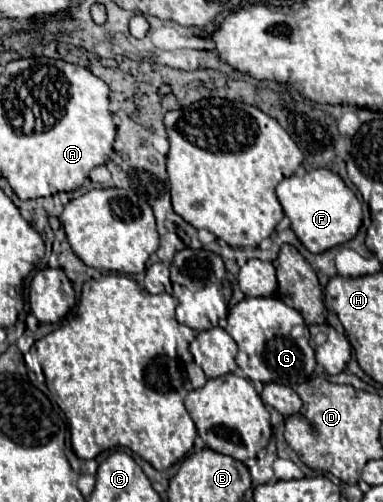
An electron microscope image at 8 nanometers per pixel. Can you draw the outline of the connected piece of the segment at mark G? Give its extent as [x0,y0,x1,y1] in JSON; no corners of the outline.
[227,297,315,387]

